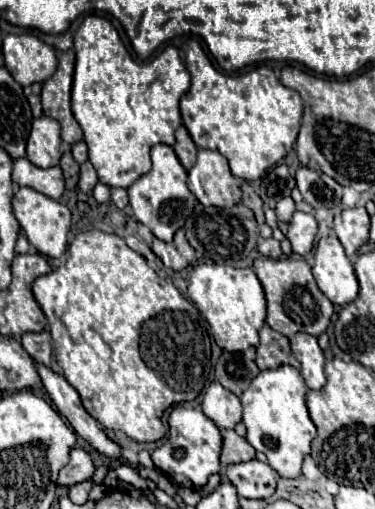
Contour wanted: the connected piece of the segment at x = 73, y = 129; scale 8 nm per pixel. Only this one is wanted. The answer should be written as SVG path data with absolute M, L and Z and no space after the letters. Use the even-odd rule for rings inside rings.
M74 50L60 52L60 64L54 76L42 84L42 106L44 114L58 120L62 126L62 140L76 144L82 140L82 128L70 110L70 90L74 73Z

